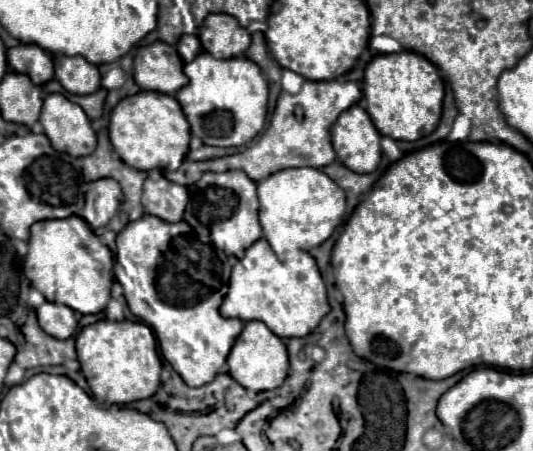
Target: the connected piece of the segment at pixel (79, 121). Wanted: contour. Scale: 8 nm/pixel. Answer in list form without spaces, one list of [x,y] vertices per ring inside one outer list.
[[[49,94],[43,100],[39,122],[57,152],[87,156],[97,146],[91,120],[81,106],[69,102],[63,94]]]

